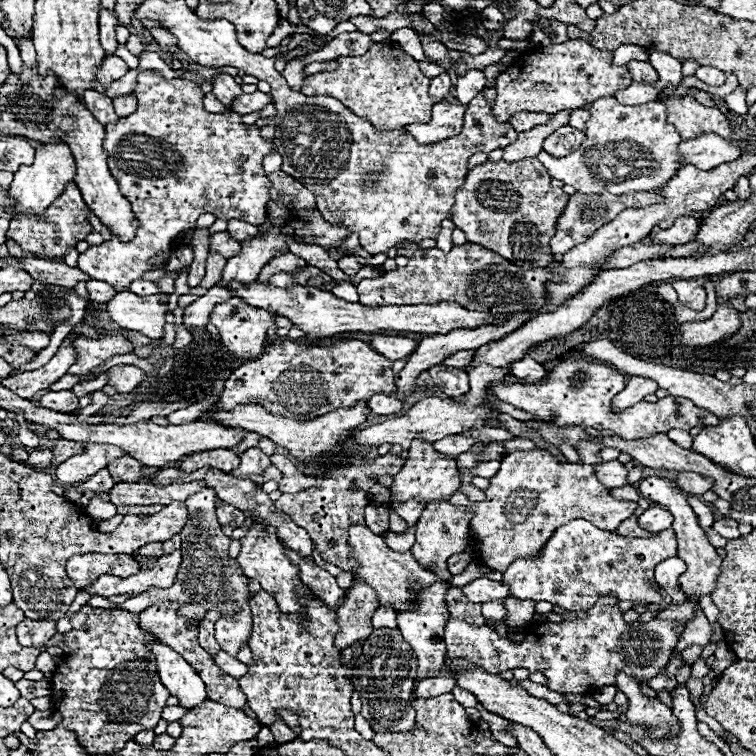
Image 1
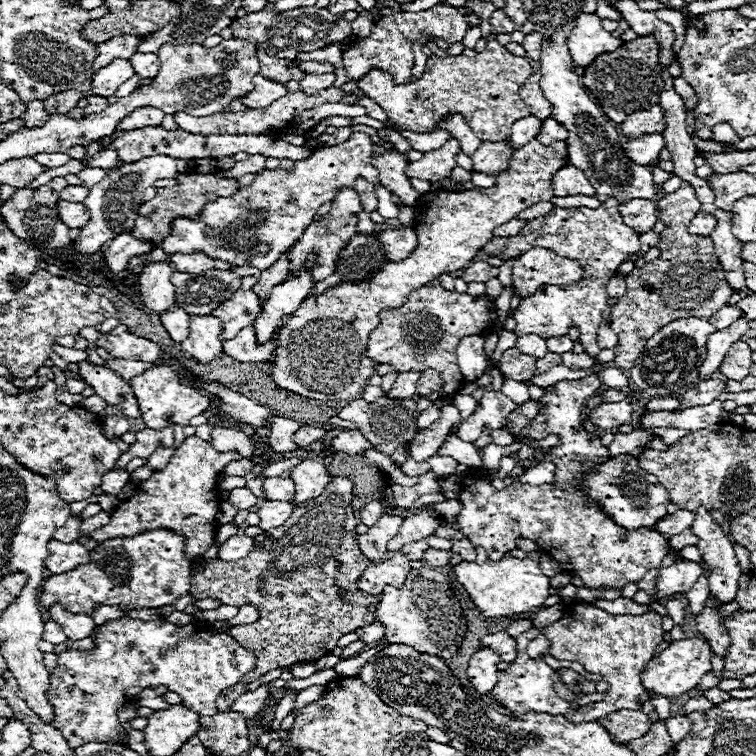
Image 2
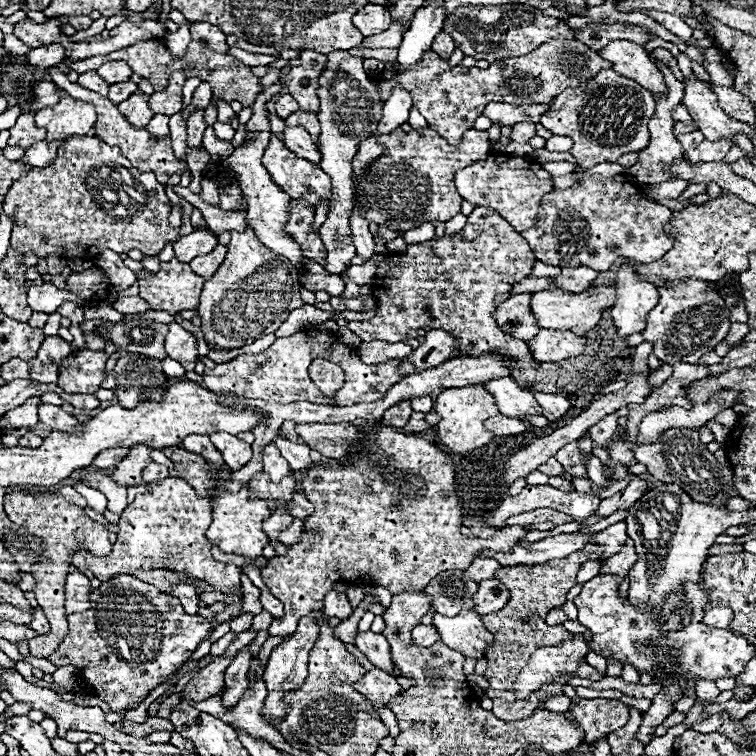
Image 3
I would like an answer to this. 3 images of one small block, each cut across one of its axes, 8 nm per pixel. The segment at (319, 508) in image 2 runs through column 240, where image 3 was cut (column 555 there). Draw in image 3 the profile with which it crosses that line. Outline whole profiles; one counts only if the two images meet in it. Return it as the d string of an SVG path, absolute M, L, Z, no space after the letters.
M588 544L582 550L578 550L576 554L570 554L568 558L544 562L544 566L502 566L496 572L496 578L500 578L500 582L504 582L504 586L508 586L510 598L508 598L508 604L502 610L482 616L482 622L484 622L486 630L490 630L496 638L496 644L486 650L488 670L486 670L484 678L490 682L490 688L486 690L486 694L494 700L492 712L498 718L510 720L510 722L528 718L536 708L541 708L544 698L562 694L561 688L564 684L567 684L570 677L578 676L586 678L586 680L592 680L592 682L598 682L598 680L604 678L604 674L600 674L594 666L590 666L586 662L586 658L582 658L578 672L572 672L572 674L566 674L566 676L560 674L550 684L542 684L538 690L530 692L526 698L518 698L514 694L514 684L518 680L518 674L522 672L522 668L528 666L530 656L538 648L558 646L560 642L566 642L568 638L574 638L574 634L570 634L564 626L548 626L544 622L544 618L546 618L550 608L562 606L566 602L568 590L576 584L578 568L588 560L600 560L602 550L604 550L602 546Z

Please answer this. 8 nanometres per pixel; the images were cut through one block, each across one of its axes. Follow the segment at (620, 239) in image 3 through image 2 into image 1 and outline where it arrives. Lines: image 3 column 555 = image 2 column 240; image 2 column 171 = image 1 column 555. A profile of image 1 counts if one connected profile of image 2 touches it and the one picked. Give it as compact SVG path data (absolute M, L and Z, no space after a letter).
M576 192L574 196L570 196L564 214L558 218L556 234L552 236L550 248L554 254L566 254L574 246L586 242L600 226L604 226L612 218L616 218L616 214L620 214L620 210L638 208L638 206L652 206L652 204L658 204L660 200L662 200L660 194L656 194L656 192L630 192L630 194L622 194L622 196L614 196L610 192L602 192L602 194L578 194Z

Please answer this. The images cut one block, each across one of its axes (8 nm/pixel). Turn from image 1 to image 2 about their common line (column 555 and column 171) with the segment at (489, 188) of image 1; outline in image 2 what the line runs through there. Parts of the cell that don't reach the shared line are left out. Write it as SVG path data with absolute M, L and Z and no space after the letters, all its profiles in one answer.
M224 170L220 172L212 172L212 174L202 174L202 172L180 172L176 176L176 186L170 186L170 188L158 188L156 196L150 200L150 202L144 202L140 204L138 208L138 220L132 228L132 236L134 238L140 238L144 242L152 242L152 250L148 254L138 254L138 256L132 256L128 260L128 270L140 274L140 270L146 266L146 264L152 264L152 262L170 262L168 254L162 250L162 242L172 234L172 224L176 218L200 218L200 212L202 212L202 206L212 202L216 196L218 198L228 198L232 194L236 194L240 190L238 186L238 180L236 178L226 178L224 176Z

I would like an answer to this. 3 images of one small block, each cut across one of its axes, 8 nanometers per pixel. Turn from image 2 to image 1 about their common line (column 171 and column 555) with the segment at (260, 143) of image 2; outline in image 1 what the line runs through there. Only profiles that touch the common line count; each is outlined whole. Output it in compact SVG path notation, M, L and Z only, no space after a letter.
M562 126L560 130L556 130L554 134L550 134L546 140L544 140L544 150L552 156L566 156L570 154L572 150L580 148L584 140L584 132L582 130L576 130L572 126Z

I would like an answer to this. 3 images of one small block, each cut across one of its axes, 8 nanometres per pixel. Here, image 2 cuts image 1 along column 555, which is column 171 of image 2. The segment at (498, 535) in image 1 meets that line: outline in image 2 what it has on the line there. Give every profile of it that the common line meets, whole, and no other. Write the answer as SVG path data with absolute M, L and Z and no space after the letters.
M198 436L186 438L184 444L174 450L174 456L166 464L166 468L154 472L146 482L140 482L138 488L134 490L134 496L112 512L110 522L104 528L98 528L92 534L92 540L102 544L104 540L136 536L148 530L166 528L186 538L184 554L190 562L202 558L206 550L214 544L218 526L216 522L218 504L212 504L216 502L218 496L216 478L224 470L224 466L236 458L240 458L240 454L216 452L212 444L200 440Z

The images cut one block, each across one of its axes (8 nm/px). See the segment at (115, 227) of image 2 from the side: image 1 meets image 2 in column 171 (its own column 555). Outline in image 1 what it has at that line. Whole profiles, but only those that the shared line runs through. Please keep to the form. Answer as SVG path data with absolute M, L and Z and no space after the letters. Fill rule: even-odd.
M614 96L598 98L590 106L586 138L580 144L580 150L564 158L554 158L542 150L538 154L538 160L546 166L552 178L562 180L568 186L574 186L580 194L592 194L596 190L608 190L612 194L640 190L658 192L662 184L666 184L680 168L680 134L676 132L676 126L666 122L666 118L666 106L660 100L646 102L640 106L624 106ZM600 146L614 146L626 150L596 150Z

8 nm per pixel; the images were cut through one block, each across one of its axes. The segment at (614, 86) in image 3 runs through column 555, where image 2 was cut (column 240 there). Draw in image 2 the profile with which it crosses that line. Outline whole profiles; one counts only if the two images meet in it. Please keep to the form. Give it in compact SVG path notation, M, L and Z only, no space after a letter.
M334 86L322 90L314 96L306 96L304 92L292 92L292 94L286 94L278 100L274 100L270 106L260 108L260 110L248 110L246 106L242 106L242 100L236 98L230 106L226 106L226 110L222 110L218 114L190 116L186 112L178 112L178 114L174 114L174 120L176 120L180 130L186 130L190 134L202 134L202 136L210 136L210 134L266 134L266 136L270 136L278 130L292 128L296 114L300 114L304 110L310 110L314 106L320 106L324 102L340 102L342 96L346 96L346 92L340 90L340 88L334 88Z

